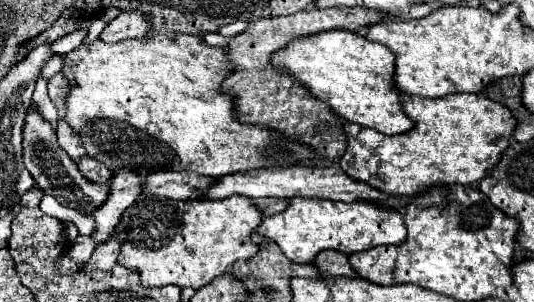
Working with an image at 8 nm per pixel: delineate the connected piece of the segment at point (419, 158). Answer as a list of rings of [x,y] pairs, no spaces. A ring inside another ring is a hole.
[[[450,94],[444,98],[408,98],[402,96],[402,106],[408,118],[416,122],[416,126],[400,136],[384,136],[376,130],[362,128],[358,124],[346,124],[344,134],[348,138],[348,148],[340,160],[340,166],[344,166],[344,172],[348,176],[370,184],[372,188],[384,192],[384,194],[404,194],[404,196],[416,196],[424,192],[430,186],[440,184],[462,184],[472,186],[488,176],[488,170],[500,162],[504,150],[508,148],[510,136],[516,128],[516,120],[512,112],[506,110],[500,102],[494,102],[492,98],[484,94]]]

